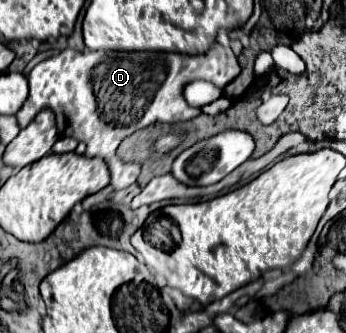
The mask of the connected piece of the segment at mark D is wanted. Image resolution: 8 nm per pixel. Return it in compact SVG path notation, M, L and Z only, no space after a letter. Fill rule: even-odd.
M218 42L208 52L198 56L178 54L178 52L76 52L68 48L32 68L32 72L28 74L30 96L24 102L22 112L18 110L16 118L20 128L24 128L42 108L50 108L60 118L64 116L70 126L70 136L74 136L80 142L86 142L88 146L86 156L100 156L106 160L112 174L110 184L114 186L114 190L120 190L136 182L142 166L138 162L128 162L128 164L122 162L116 156L118 144L132 132L142 130L156 122L176 124L176 122L192 120L194 116L200 114L200 110L192 108L186 102L182 92L184 86L190 84L194 78L204 78L204 80L212 80L218 88L224 88L230 80L234 80L234 76L238 76L238 72L240 72L240 66L232 48L222 46Z

